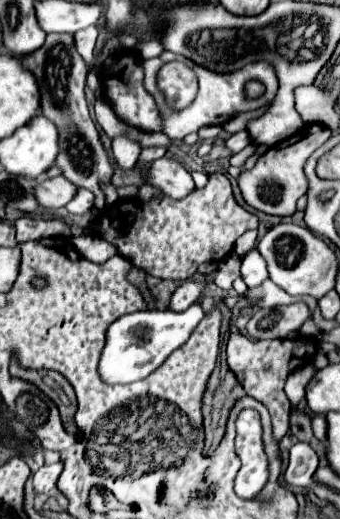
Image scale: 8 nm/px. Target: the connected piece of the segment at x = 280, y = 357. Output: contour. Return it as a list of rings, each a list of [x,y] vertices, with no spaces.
[[[238,331],[230,333],[230,337],[228,337],[228,367],[236,375],[236,379],[240,381],[246,395],[258,399],[270,411],[272,435],[278,443],[288,433],[290,413],[292,413],[292,405],[284,393],[284,381],[292,371],[296,371],[298,367],[308,363],[308,359],[312,361],[314,353],[316,353],[316,345],[304,337],[296,339],[296,341],[294,339],[252,341]]]

